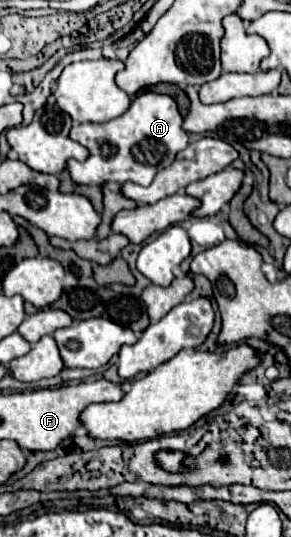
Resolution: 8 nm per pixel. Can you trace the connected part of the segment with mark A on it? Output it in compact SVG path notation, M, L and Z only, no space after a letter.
M153 91L141 93L131 101L131 107L121 117L107 123L81 123L71 127L71 139L89 149L89 157L79 163L67 163L73 183L79 185L99 185L109 181L115 183L139 183L149 185L153 177L167 169L175 155L189 145L189 135L181 129L183 117L177 111L177 103L169 95L159 95Z

